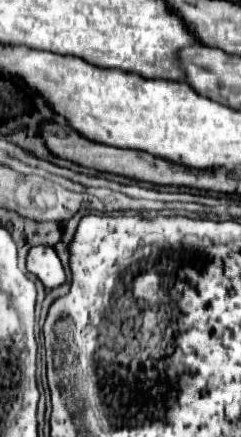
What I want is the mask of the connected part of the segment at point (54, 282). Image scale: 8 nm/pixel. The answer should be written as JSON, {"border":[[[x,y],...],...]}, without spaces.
{"border":[[[47,245],[33,247],[27,255],[27,269],[33,275],[37,275],[47,289],[55,289],[67,283],[65,269],[53,247],[47,247]]]}

